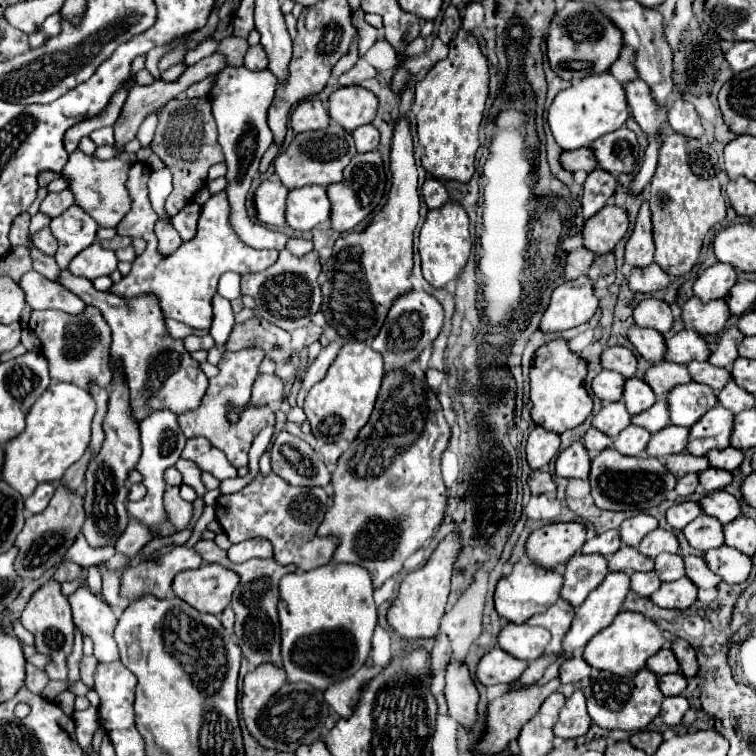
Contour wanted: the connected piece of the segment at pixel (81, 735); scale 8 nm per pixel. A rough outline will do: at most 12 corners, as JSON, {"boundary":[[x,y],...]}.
{"boundary":[[98,708],[74,712],[78,744],[82,750],[100,728]]}

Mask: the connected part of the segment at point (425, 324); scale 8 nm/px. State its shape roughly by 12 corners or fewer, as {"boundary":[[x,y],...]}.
{"boundary":[[424,290],[398,296],[372,348],[386,372],[438,336],[444,310]]}

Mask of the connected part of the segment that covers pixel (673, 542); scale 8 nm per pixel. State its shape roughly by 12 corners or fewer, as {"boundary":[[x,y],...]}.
{"boundary":[[670,530],[650,532],[638,550],[650,558],[662,552],[680,552]]}

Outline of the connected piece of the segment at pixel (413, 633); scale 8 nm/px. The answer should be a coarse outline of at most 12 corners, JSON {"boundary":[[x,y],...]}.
{"boundary":[[458,536],[402,580],[388,624],[404,640],[438,634]]}

